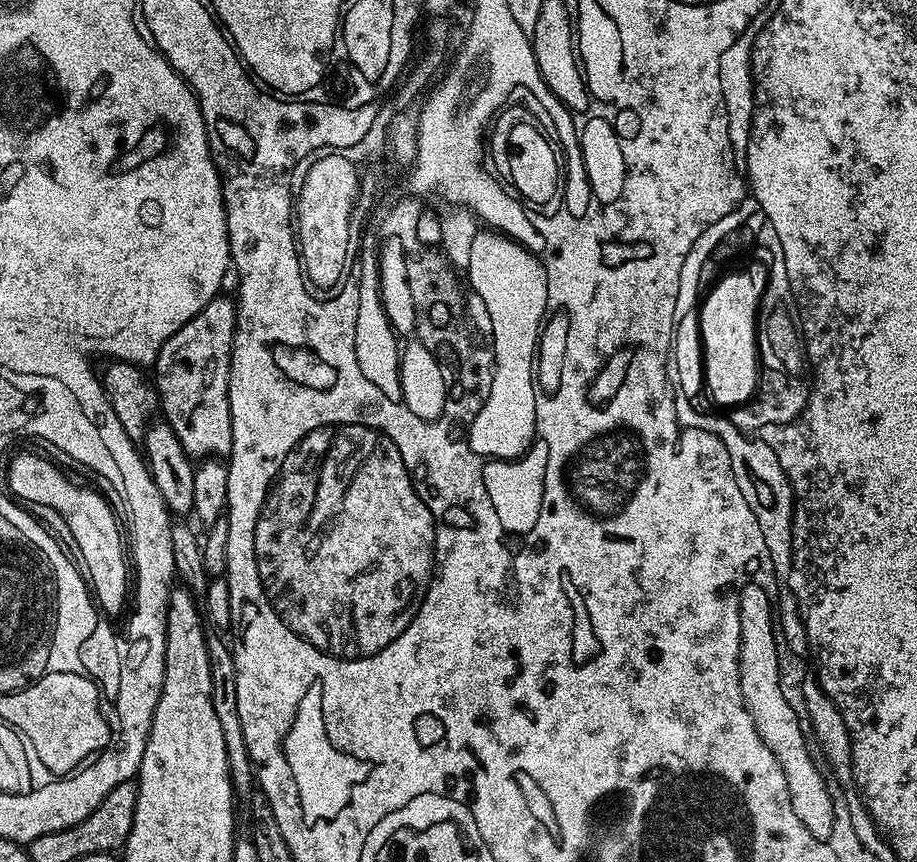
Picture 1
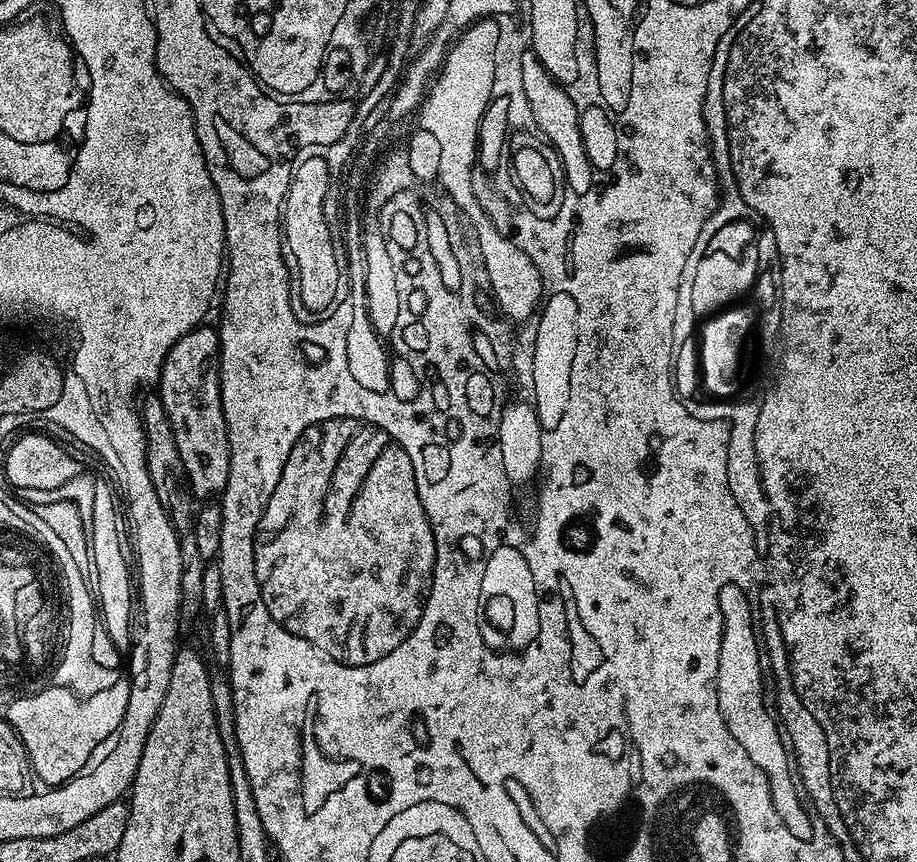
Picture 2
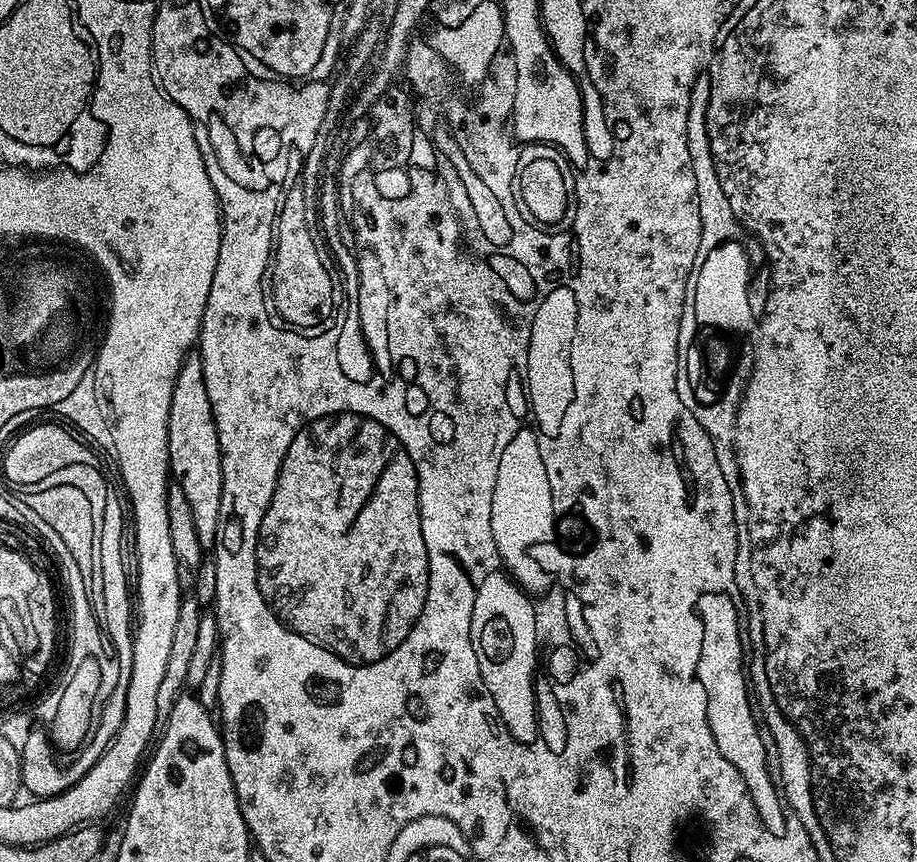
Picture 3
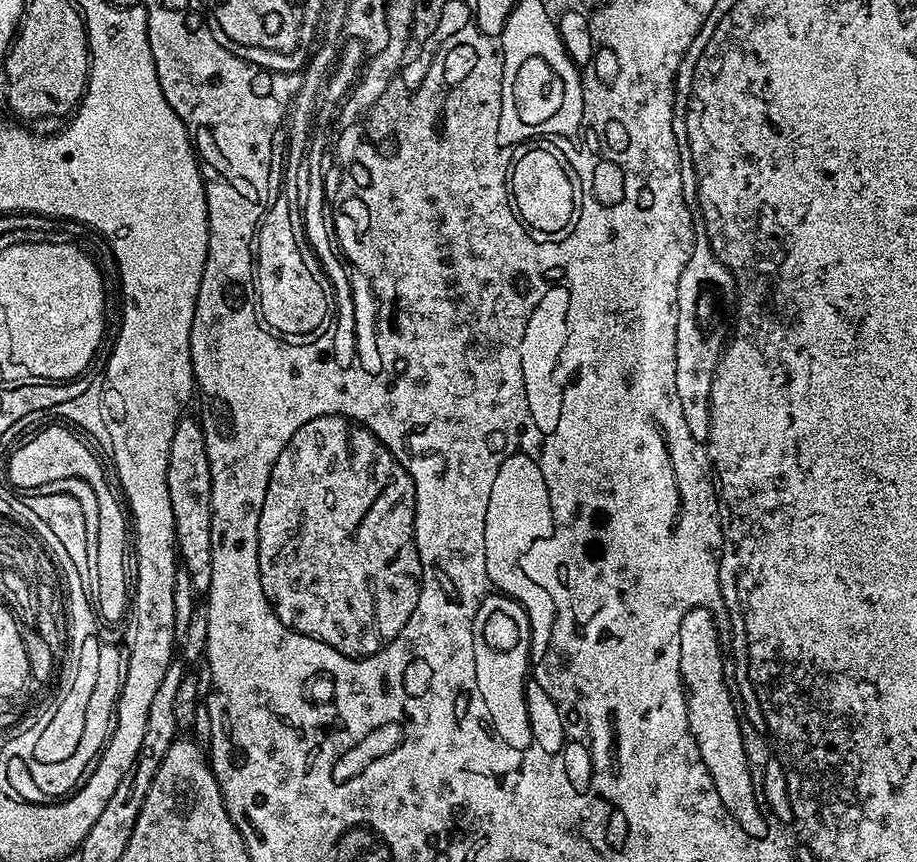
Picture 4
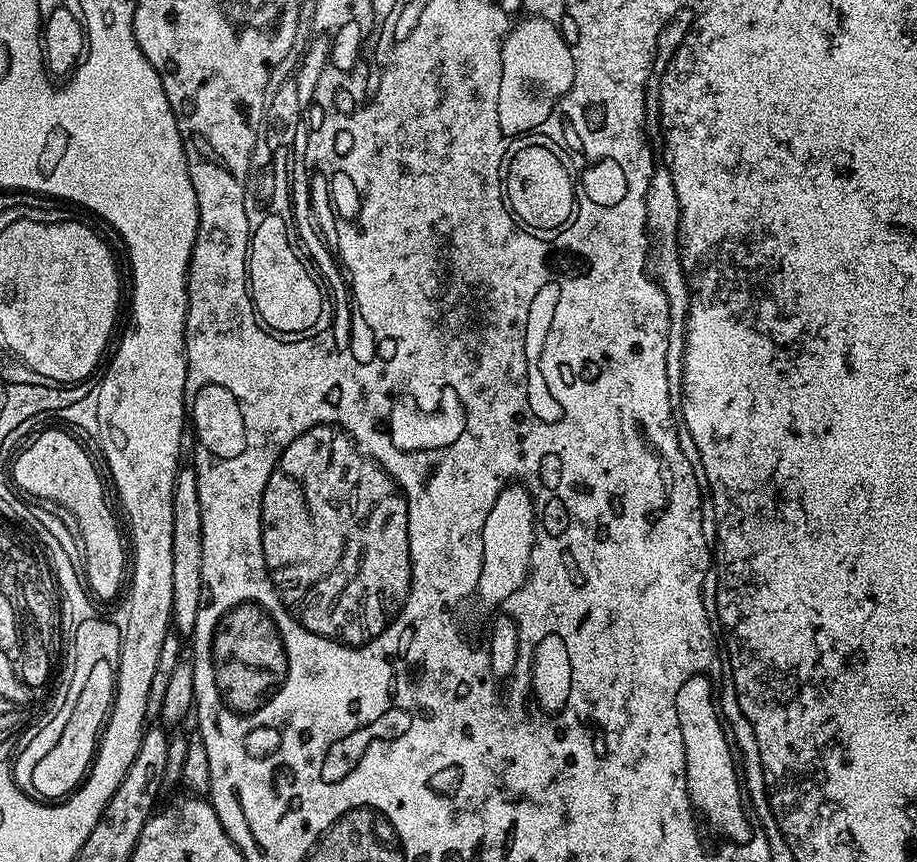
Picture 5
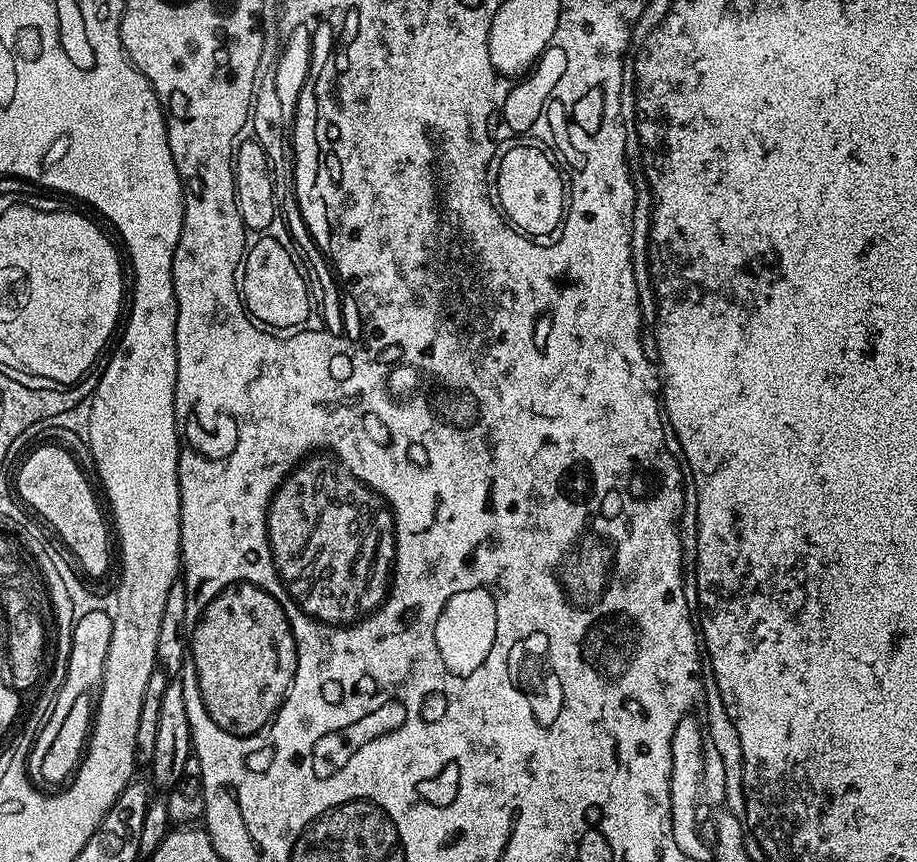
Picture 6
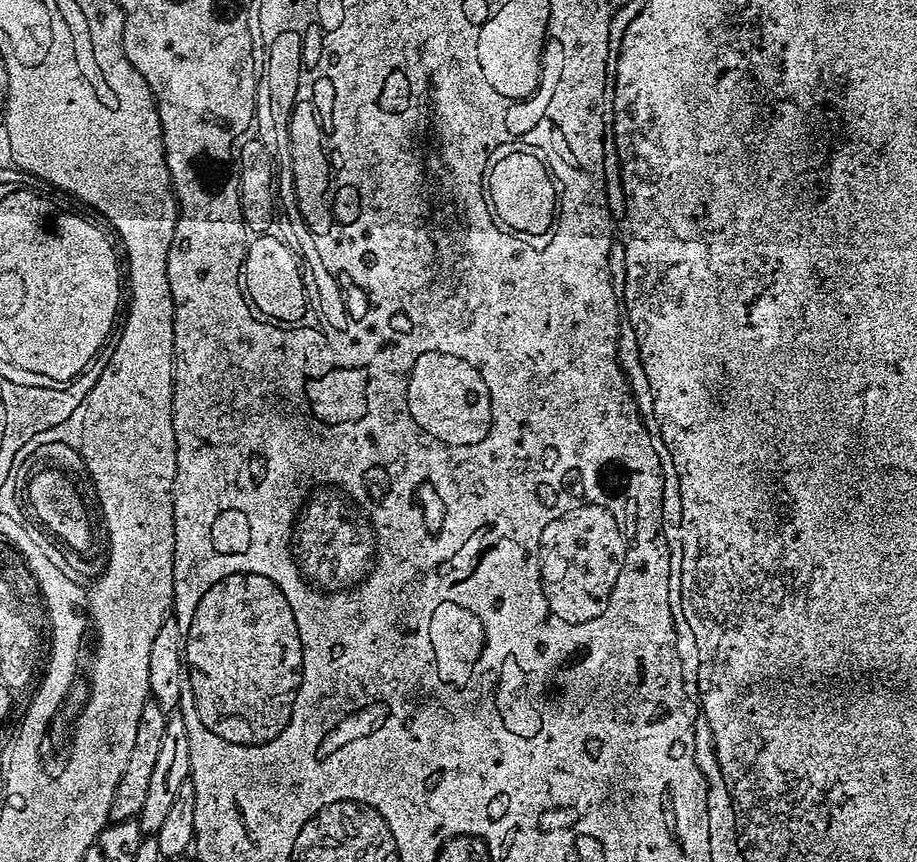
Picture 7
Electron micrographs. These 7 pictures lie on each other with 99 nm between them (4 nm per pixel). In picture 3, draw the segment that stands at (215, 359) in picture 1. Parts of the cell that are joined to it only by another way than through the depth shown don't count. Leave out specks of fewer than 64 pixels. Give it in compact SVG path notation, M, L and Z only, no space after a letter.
M189 354L182 362L174 382L174 394L170 398L168 471L182 494L186 494L198 542L206 550L215 549L218 514L222 514L222 458L210 394L206 394L206 378L202 374L202 362L196 354Z

